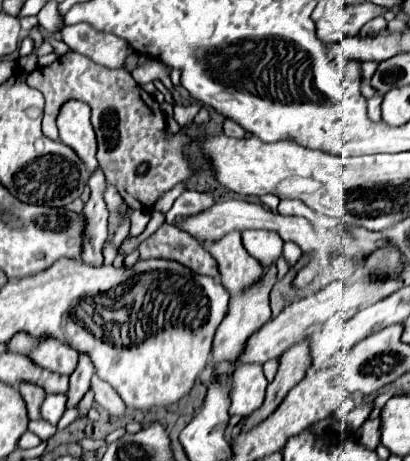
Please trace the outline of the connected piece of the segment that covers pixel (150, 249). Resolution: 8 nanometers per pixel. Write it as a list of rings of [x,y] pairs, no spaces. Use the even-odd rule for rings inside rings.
[[[162,224],[150,238],[140,244],[138,250],[140,260],[174,260],[188,266],[196,274],[218,276],[216,260],[210,256],[210,252],[200,242],[192,240],[192,236],[186,236],[186,232],[172,224]]]

